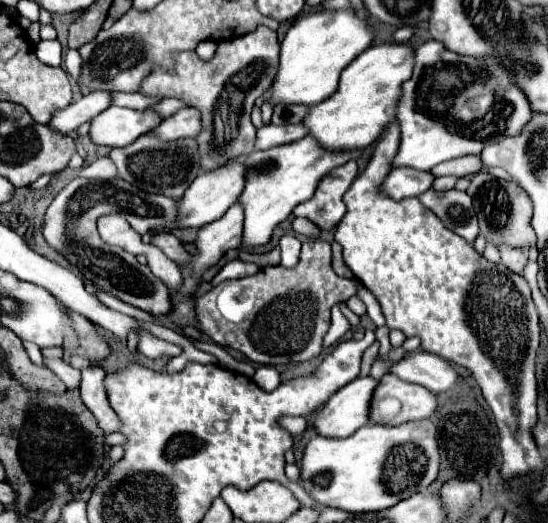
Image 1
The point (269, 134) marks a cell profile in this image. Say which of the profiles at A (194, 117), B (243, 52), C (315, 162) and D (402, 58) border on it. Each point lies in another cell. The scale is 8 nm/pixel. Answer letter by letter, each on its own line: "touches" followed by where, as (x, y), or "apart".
A: apart
B: touches (255, 140)
C: touches (283, 144)
D: touches (305, 127)

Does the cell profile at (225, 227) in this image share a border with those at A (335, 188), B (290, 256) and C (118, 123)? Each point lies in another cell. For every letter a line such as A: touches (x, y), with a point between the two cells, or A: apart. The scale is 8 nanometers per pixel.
A: apart
B: apart
C: apart

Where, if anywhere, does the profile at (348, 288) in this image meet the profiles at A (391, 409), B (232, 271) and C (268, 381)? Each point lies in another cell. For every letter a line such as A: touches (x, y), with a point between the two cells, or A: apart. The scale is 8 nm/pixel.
A: apart
B: touches (237, 278)
C: touches (269, 364)

